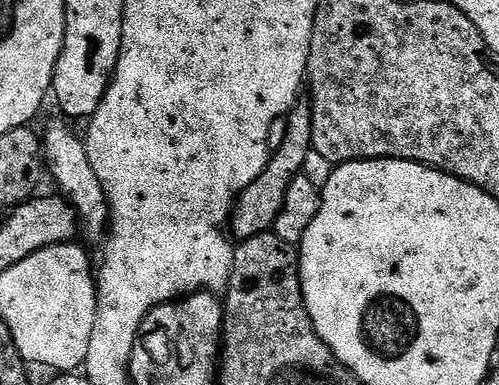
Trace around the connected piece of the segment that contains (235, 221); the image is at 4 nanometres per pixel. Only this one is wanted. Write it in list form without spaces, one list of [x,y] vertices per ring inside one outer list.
[[[309,101],[295,102],[284,119],[284,125],[286,130],[281,131],[280,144],[273,147],[266,165],[259,174],[254,175],[252,184],[248,184],[248,188],[244,188],[244,192],[234,201],[228,219],[228,230],[235,239],[243,240],[273,231],[276,216],[280,216],[280,208],[284,206],[288,184],[292,184],[292,180],[296,180],[296,176],[307,169],[306,161],[312,158],[312,116]]]

